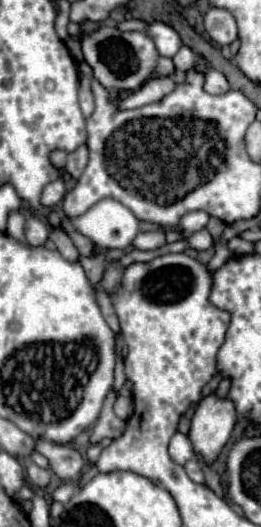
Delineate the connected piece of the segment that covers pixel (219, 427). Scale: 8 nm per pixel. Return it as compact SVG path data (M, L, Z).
M210 394L200 400L188 436L192 440L194 454L200 456L204 464L210 466L218 458L232 436L236 418L234 404L228 398L218 400Z

